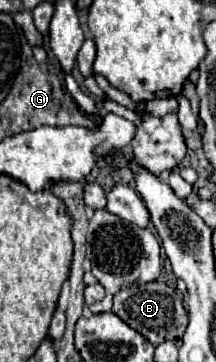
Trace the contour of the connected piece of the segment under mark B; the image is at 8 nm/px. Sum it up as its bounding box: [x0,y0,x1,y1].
[112,283,188,345]

